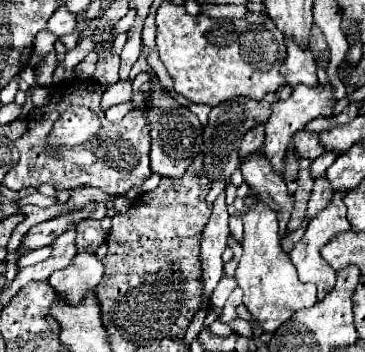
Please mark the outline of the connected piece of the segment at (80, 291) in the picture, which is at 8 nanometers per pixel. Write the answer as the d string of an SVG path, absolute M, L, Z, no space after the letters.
M77 252L73 262L65 270L57 270L51 274L49 284L65 298L69 306L75 306L83 302L89 292L95 290L101 278L101 260L97 260L93 252Z

